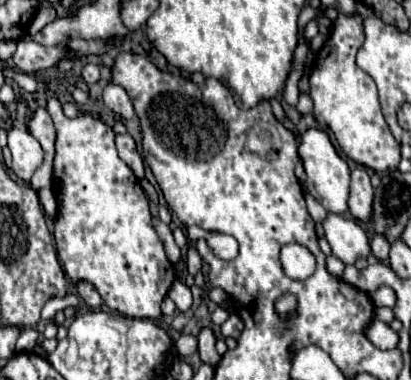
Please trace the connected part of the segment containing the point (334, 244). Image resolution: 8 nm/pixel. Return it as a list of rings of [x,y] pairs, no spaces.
[[[329,213],[323,219],[323,229],[325,229],[325,237],[333,249],[333,255],[349,265],[355,263],[357,257],[371,253],[367,235],[355,219]]]

